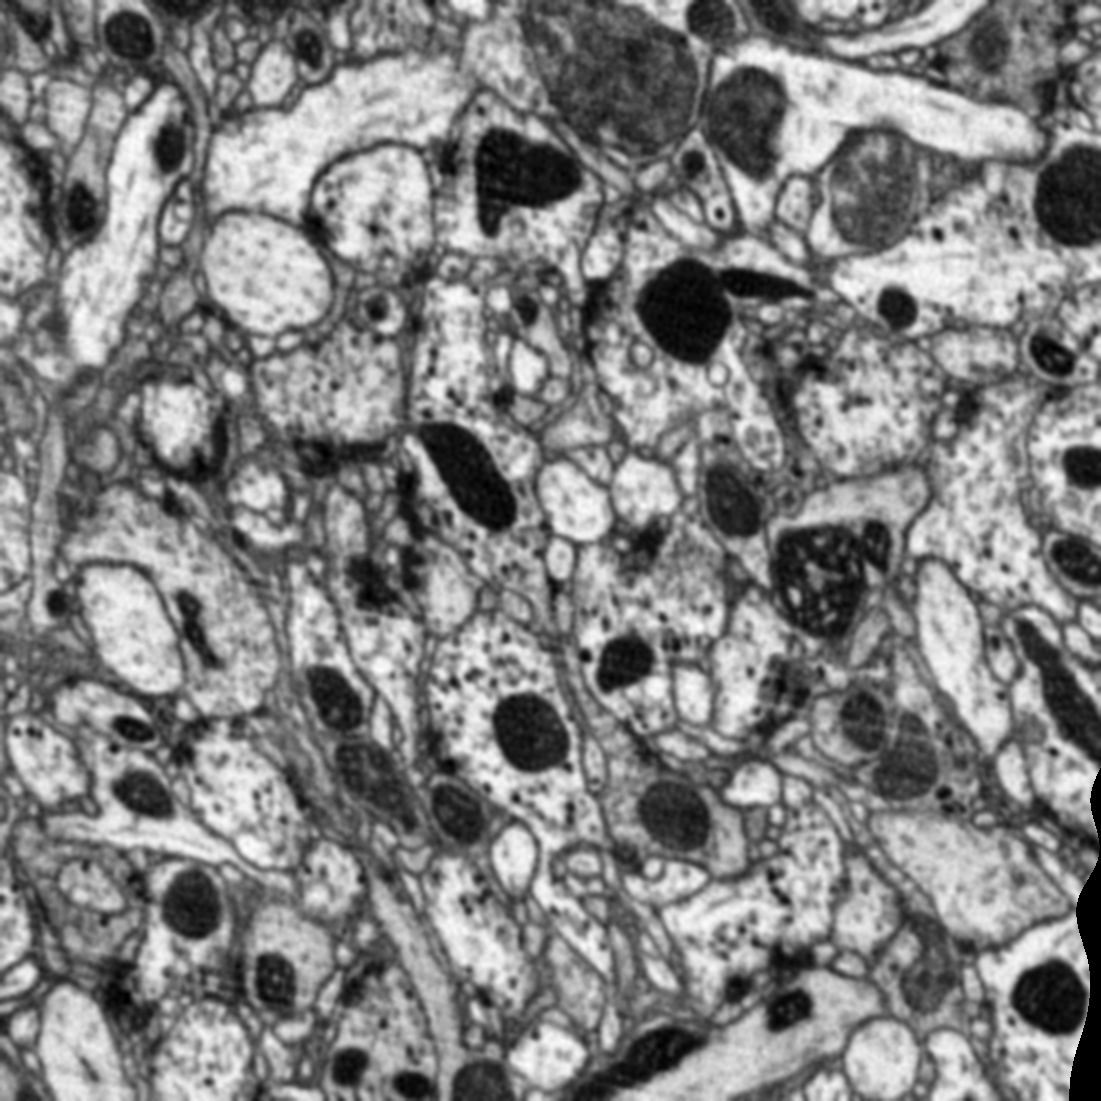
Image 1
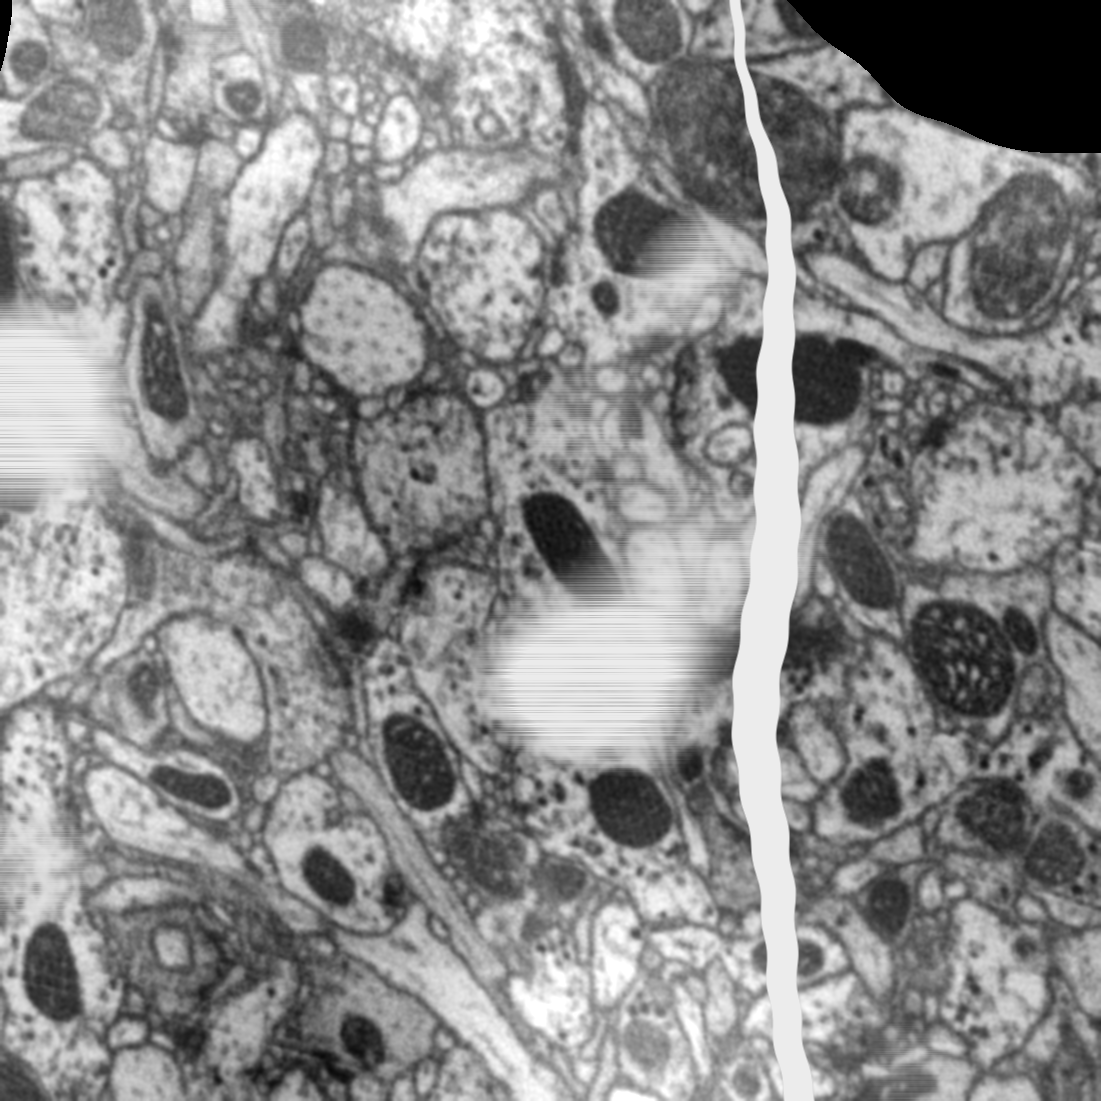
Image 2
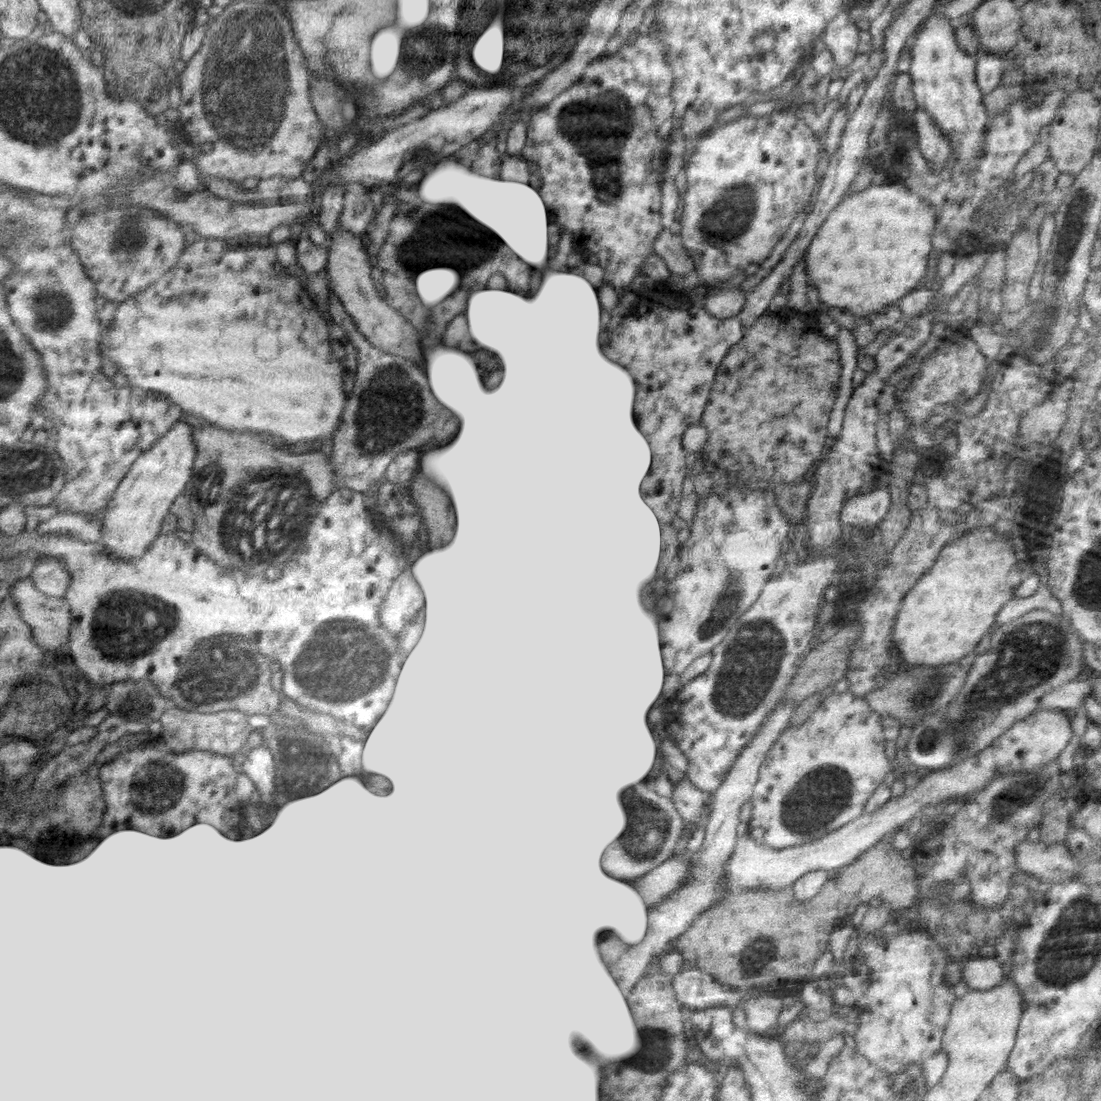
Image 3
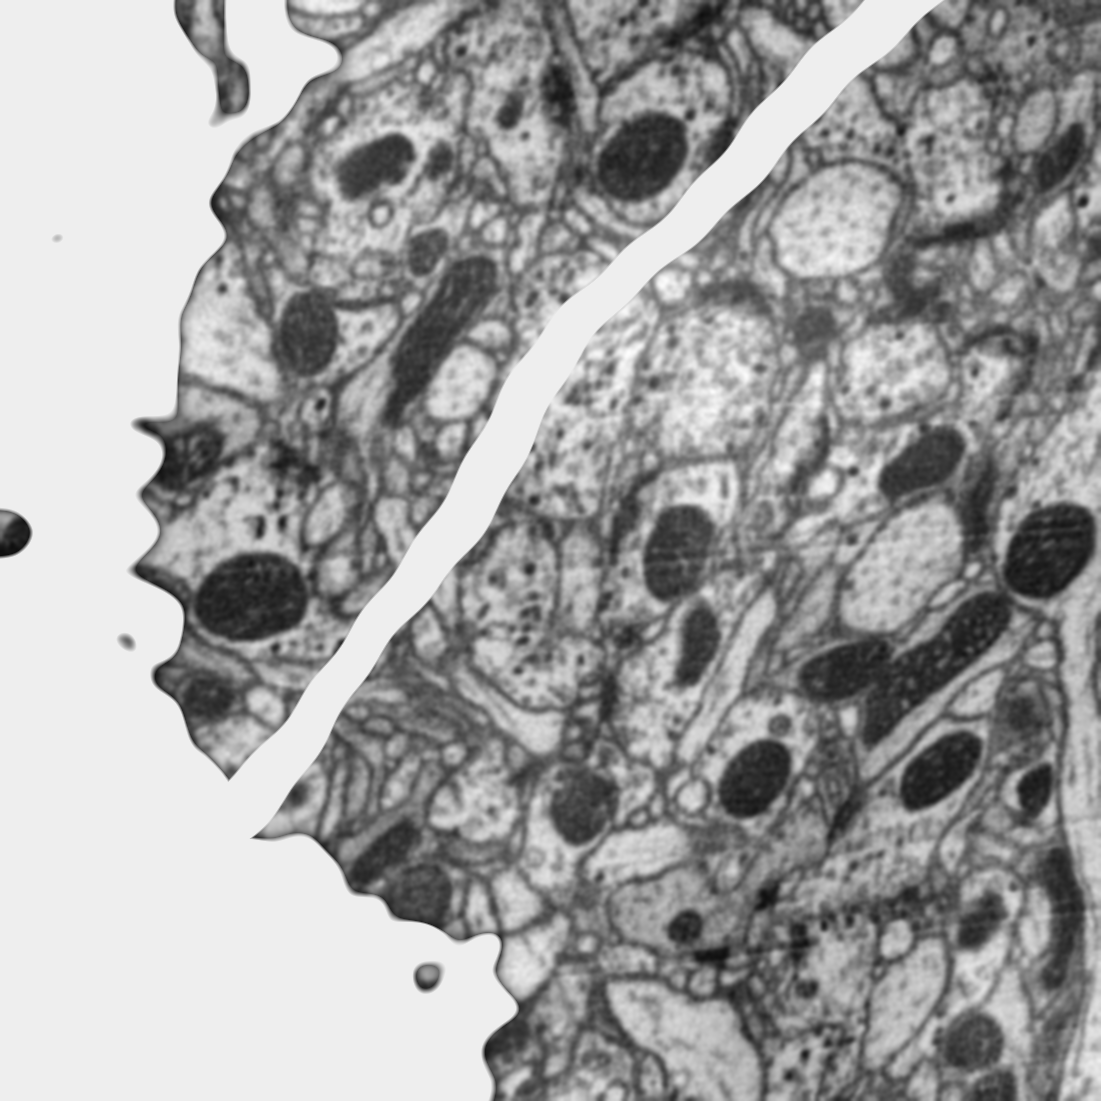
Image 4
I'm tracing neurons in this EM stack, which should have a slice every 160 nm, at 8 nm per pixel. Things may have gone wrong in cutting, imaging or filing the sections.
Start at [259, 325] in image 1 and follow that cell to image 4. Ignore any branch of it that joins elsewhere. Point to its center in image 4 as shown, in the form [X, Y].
[836, 222]

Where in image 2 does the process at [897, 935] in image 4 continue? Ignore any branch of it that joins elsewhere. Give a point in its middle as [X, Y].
[127, 1032]

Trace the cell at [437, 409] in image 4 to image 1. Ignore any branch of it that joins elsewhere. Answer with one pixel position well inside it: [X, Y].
[580, 510]

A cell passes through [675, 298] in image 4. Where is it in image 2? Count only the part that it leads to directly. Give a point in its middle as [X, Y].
[485, 389]

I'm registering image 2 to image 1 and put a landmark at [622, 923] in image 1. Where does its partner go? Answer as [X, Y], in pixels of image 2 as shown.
[722, 998]

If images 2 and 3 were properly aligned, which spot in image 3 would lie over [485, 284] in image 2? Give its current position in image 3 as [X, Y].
[740, 197]

